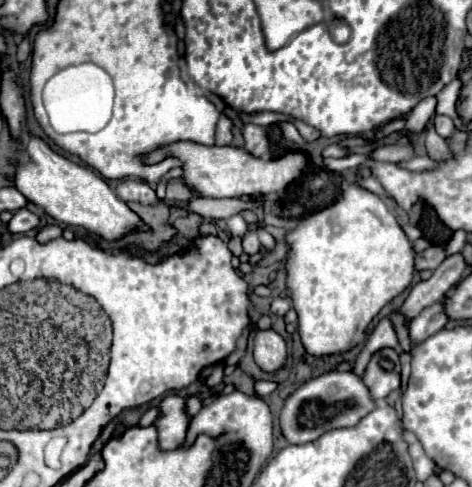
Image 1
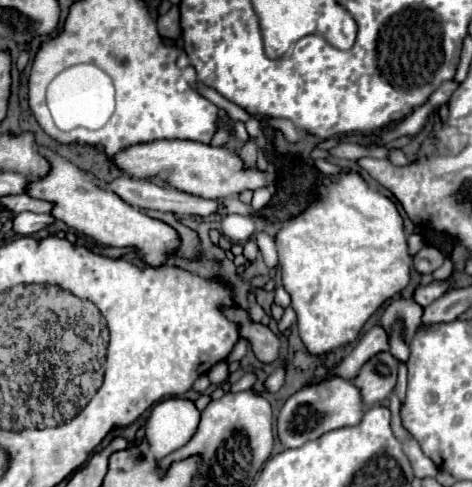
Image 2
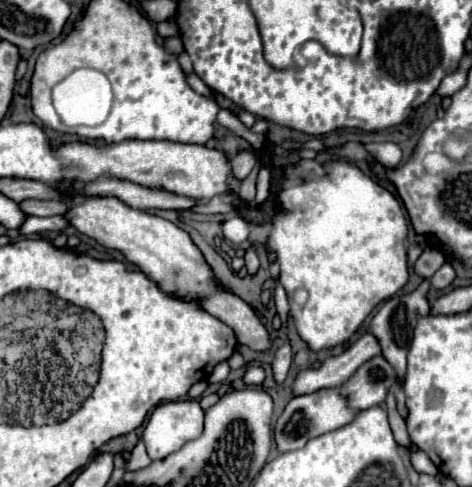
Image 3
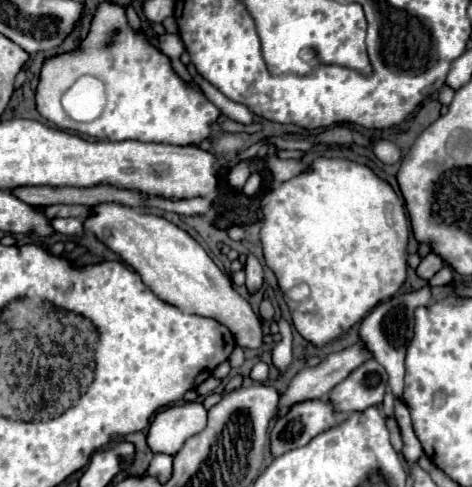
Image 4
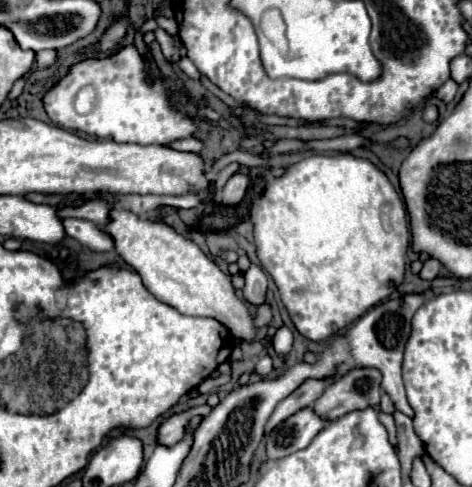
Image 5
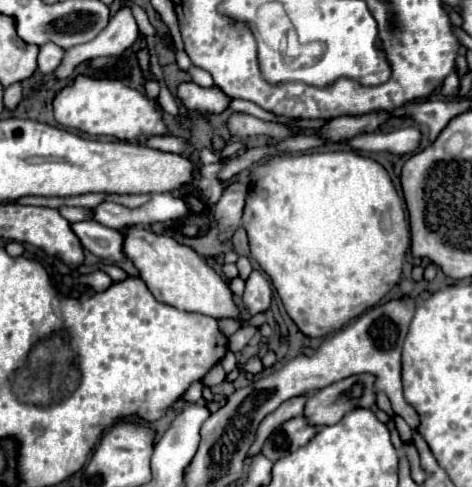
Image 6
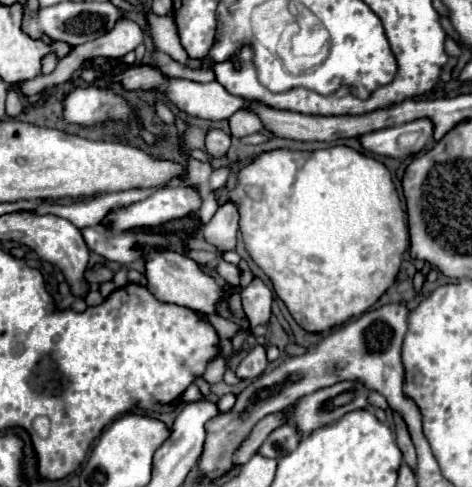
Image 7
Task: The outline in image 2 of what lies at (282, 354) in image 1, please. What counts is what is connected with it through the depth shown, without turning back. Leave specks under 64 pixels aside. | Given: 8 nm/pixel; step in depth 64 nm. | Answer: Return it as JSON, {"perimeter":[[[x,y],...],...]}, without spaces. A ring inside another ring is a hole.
{"perimeter":[[[228,306],[222,312],[232,324],[238,326],[240,338],[246,338],[250,342],[250,346],[260,362],[272,362],[278,358],[280,342],[278,342],[278,336],[268,326],[264,326],[260,322],[252,322],[248,312],[240,306]]]}

